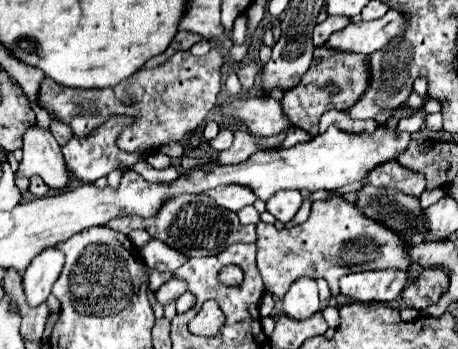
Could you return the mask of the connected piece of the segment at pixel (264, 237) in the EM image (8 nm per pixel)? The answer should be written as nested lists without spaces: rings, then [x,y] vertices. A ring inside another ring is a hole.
[[[340,196],[316,200],[308,220],[292,228],[276,230],[274,224],[258,222],[256,246],[258,270],[262,274],[264,286],[276,298],[282,298],[290,284],[300,276],[324,278],[330,284],[332,296],[337,297],[340,294],[339,280],[342,274],[382,268],[410,268],[404,240],[382,224],[368,220],[356,208],[356,204],[350,204]]]

